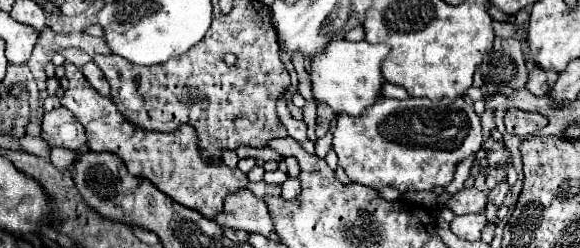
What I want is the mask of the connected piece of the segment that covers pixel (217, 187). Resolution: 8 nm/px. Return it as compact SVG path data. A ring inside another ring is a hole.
M67 63L65 69L69 77L69 89L61 97L61 105L67 107L75 115L75 119L83 123L89 151L109 151L113 155L119 155L131 175L149 179L167 197L175 199L177 203L189 209L199 211L207 219L213 219L221 211L225 195L241 187L247 187L249 179L239 169L229 169L225 161L205 163L205 159L201 159L201 149L197 147L197 133L193 131L193 127L183 123L179 129L171 133L145 131L141 127L135 127L133 123L125 121L125 117L117 111L111 97L99 95L87 83L83 73L73 63ZM199 163L201 169L197 169Z

